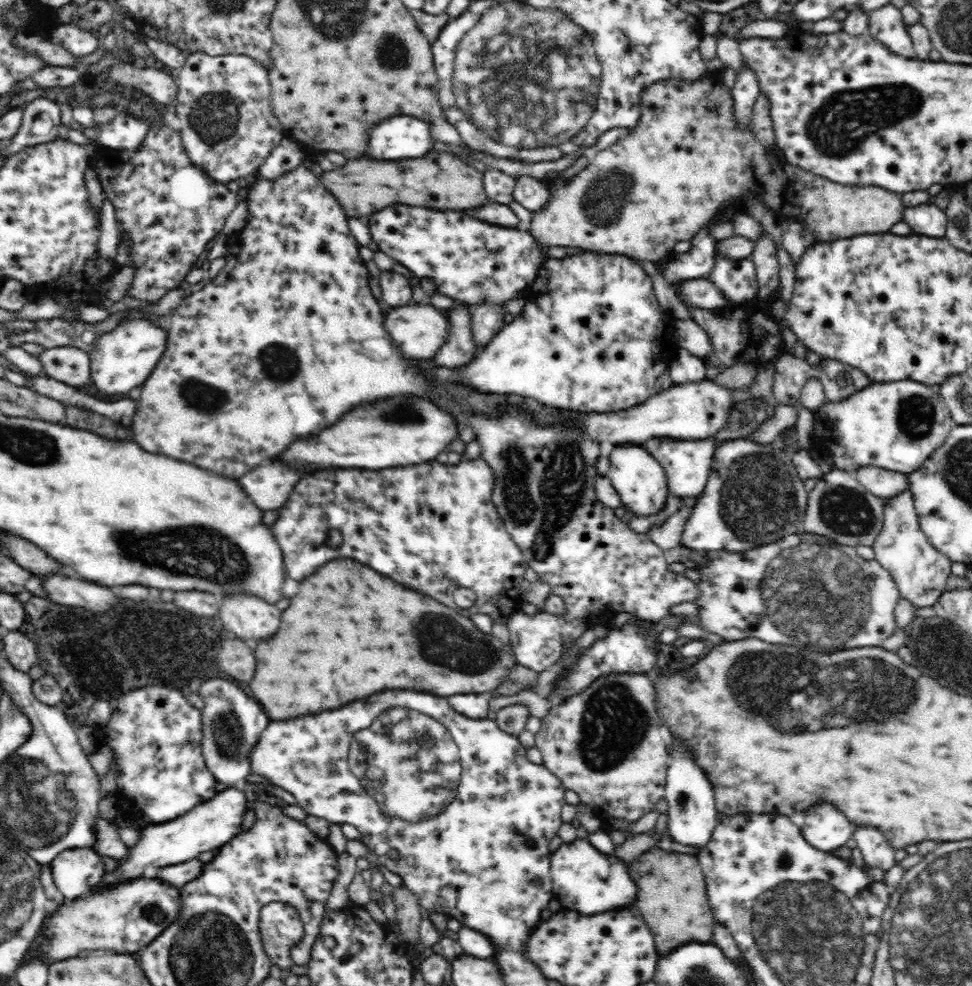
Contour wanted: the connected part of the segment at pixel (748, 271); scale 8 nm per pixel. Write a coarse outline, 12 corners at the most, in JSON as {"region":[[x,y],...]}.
{"region":[[715,252],[710,280],[728,305],[751,303],[758,290],[754,262]]}

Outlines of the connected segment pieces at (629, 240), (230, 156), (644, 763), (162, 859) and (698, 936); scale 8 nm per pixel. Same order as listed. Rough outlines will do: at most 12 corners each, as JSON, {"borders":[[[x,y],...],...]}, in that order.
{"borders":[[[659,80],[530,234],[658,264],[744,194],[832,242],[902,195],[765,148],[731,89]],[[188,54],[179,133],[212,180],[287,138],[256,59]],[[651,675],[600,676],[541,719],[543,766],[604,821],[665,797]],[[229,786],[144,826],[98,887],[186,863],[242,832],[248,800]],[[696,855],[633,857],[634,907],[659,956],[712,938]]]}

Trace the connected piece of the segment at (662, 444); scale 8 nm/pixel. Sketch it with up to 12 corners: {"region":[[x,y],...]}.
{"region":[[754,418],[704,440],[652,438],[643,447],[663,466],[668,494],[700,496],[716,443],[752,436]]}

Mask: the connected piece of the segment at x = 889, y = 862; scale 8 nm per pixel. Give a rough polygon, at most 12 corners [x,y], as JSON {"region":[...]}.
{"region":[[856,828],[854,840],[865,869],[890,871],[894,850],[874,828]]}

